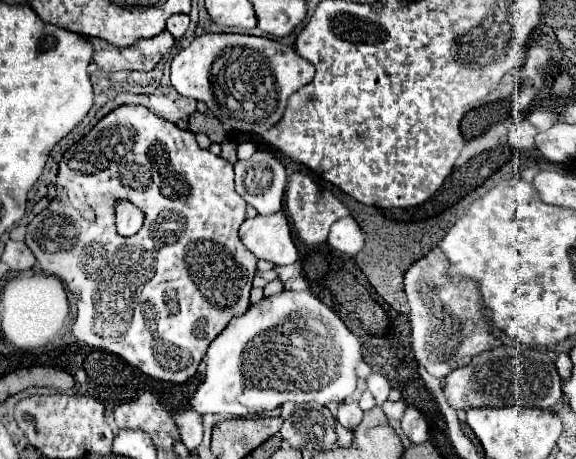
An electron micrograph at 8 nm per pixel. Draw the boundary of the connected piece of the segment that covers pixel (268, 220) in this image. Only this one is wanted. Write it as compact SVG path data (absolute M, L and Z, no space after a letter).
M284 212L246 218L240 226L240 238L248 250L274 266L294 264L298 260L298 250L292 242Z

